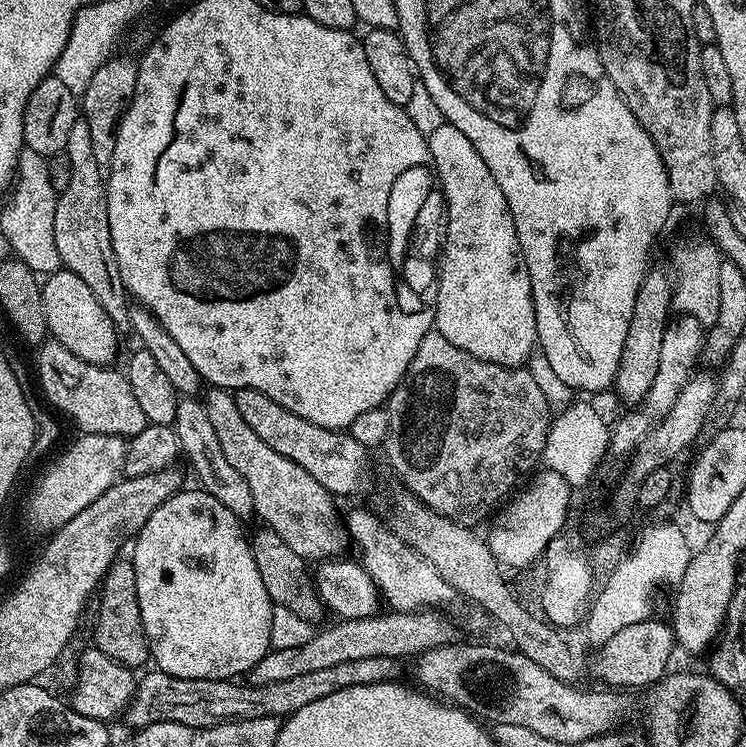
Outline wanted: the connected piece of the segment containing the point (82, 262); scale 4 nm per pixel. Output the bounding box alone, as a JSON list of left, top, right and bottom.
[54,118,130,329]

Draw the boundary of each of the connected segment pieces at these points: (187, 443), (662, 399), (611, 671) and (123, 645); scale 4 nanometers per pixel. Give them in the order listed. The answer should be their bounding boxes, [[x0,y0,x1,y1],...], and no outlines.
[[174,398,254,522],[610,315,705,457],[592,618,677,690],[95,558,150,669]]

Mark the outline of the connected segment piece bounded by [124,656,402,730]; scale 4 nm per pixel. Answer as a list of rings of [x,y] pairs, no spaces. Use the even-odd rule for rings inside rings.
[[[379,656],[338,662],[335,666],[314,670],[289,681],[250,685],[234,680],[184,679],[154,668],[137,679],[137,692],[124,711],[131,729],[145,728],[158,722],[178,722],[179,725],[208,728],[227,720],[250,718],[287,718],[304,706],[326,698],[350,686],[391,683],[401,676],[400,660]],[[148,672],[148,673],[147,673]],[[241,683],[241,684],[240,684]]]

